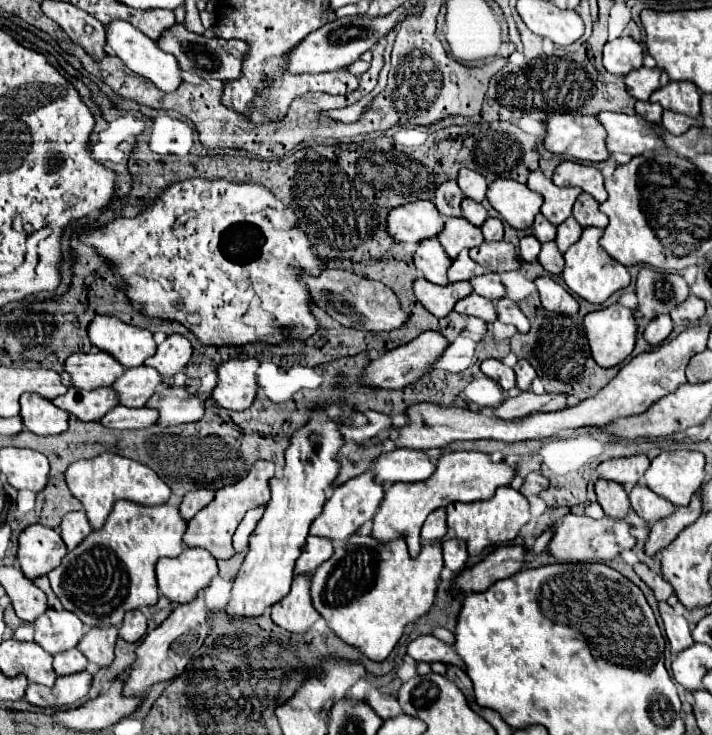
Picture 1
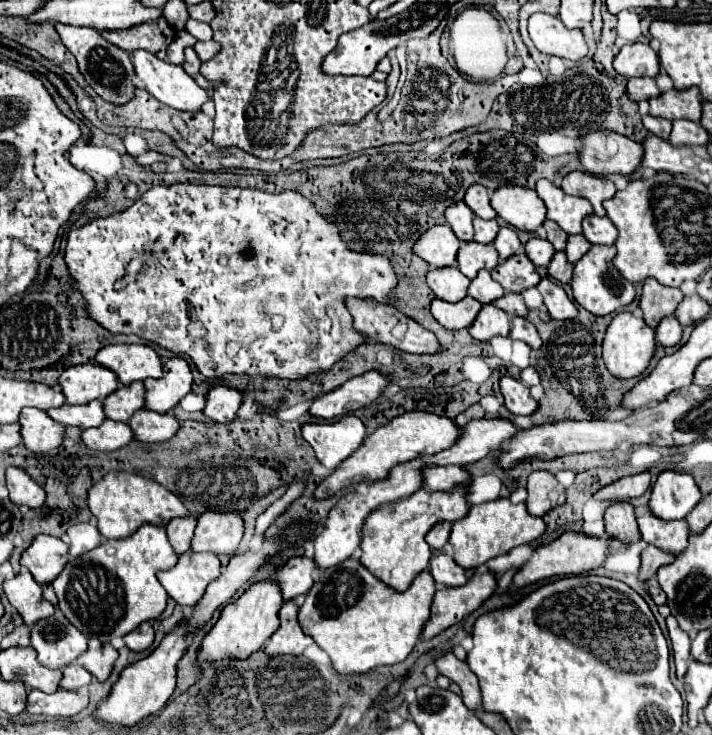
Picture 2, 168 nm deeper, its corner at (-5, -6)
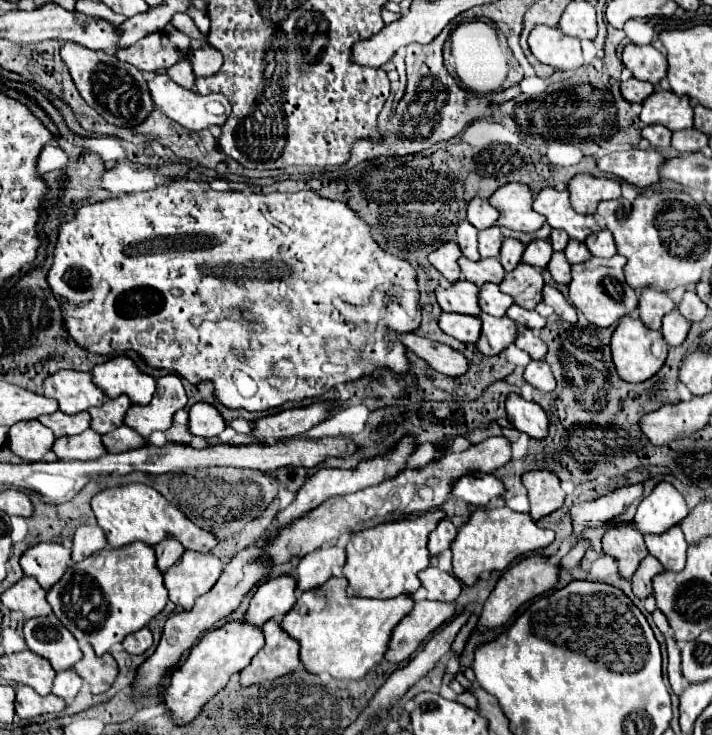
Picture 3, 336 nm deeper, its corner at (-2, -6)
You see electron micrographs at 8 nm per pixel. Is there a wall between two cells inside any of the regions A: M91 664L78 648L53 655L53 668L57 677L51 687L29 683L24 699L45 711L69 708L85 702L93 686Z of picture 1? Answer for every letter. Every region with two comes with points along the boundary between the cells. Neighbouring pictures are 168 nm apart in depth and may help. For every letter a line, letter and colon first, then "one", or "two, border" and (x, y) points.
A: two, border (88, 669), (72, 673), (57, 675)

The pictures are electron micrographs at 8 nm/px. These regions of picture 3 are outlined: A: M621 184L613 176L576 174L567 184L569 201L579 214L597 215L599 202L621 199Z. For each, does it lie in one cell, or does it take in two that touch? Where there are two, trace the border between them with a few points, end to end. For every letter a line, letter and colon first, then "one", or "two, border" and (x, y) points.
A: one

